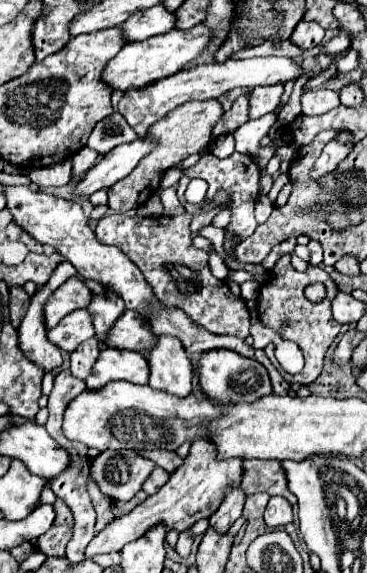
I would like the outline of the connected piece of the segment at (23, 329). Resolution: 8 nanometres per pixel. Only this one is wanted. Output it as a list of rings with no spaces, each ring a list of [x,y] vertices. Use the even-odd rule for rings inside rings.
[[[62,260],[56,266],[56,270],[52,272],[50,280],[44,286],[40,286],[40,290],[32,296],[28,314],[24,316],[24,320],[18,328],[18,338],[20,338],[22,352],[26,354],[26,358],[36,362],[44,370],[54,370],[62,364],[60,348],[54,342],[48,340],[48,328],[44,324],[44,304],[48,302],[50,294],[54,294],[54,290],[62,282],[66,282],[66,278],[70,278],[74,274],[76,274],[74,266],[66,260]]]

